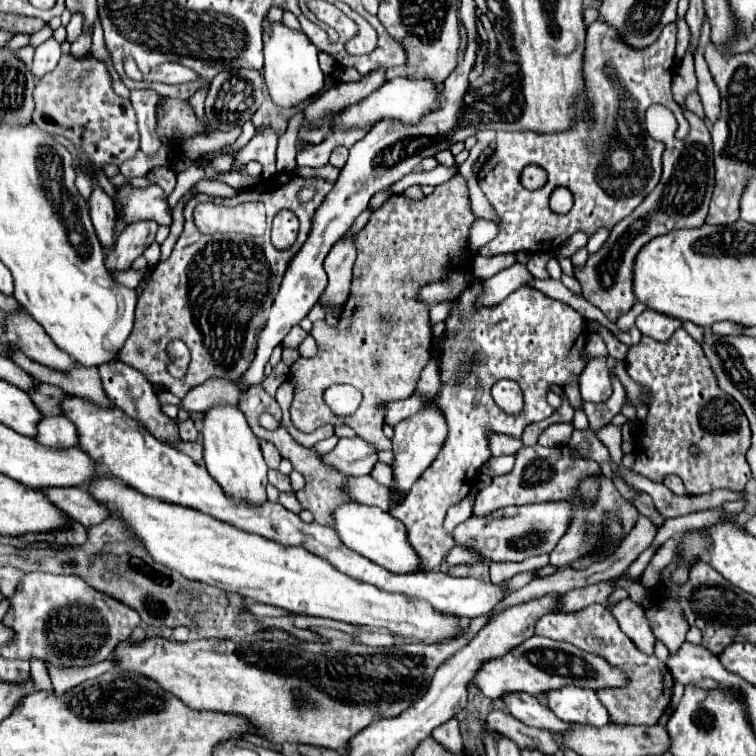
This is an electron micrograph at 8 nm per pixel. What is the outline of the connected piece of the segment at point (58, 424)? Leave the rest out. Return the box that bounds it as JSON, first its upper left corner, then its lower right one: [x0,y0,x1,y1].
[34,416,78,448]

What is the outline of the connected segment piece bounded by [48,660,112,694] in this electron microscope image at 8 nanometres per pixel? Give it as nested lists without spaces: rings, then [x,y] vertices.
[[[102,660],[100,664],[84,666],[84,668],[62,668],[62,666],[50,666],[50,664],[48,664],[48,668],[50,668],[48,672],[50,672],[50,678],[52,678],[54,692],[64,694],[66,690],[82,684],[84,680],[98,678],[100,674],[108,672],[112,668],[112,664],[110,664],[110,660]]]

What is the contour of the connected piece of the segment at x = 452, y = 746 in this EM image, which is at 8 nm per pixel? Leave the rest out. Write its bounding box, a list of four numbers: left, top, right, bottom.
[432,718,464,754]

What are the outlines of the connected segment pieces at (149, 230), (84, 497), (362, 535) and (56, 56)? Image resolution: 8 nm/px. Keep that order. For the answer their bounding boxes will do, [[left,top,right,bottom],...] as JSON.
[[106,220,158,274],[40,488,110,528],[332,502,418,574],[30,38,60,78]]

